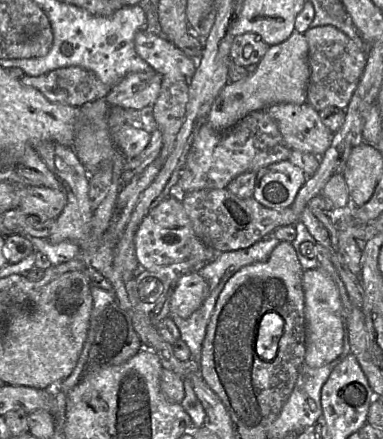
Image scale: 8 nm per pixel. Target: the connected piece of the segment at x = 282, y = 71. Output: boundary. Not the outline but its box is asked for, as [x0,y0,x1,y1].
[205,31,309,131]

